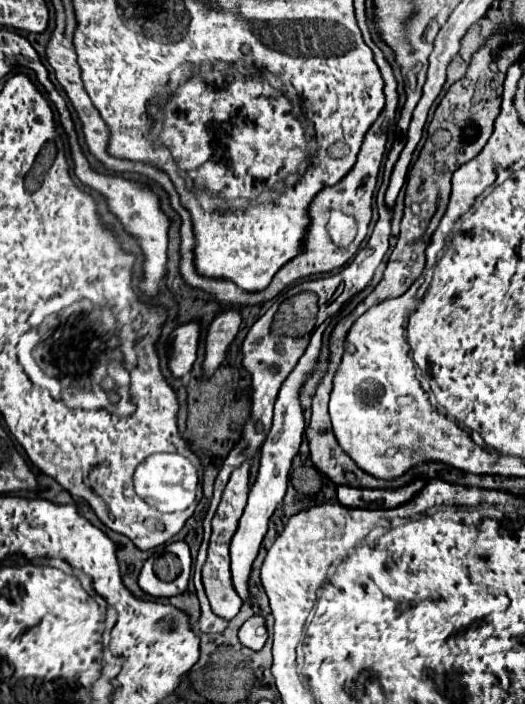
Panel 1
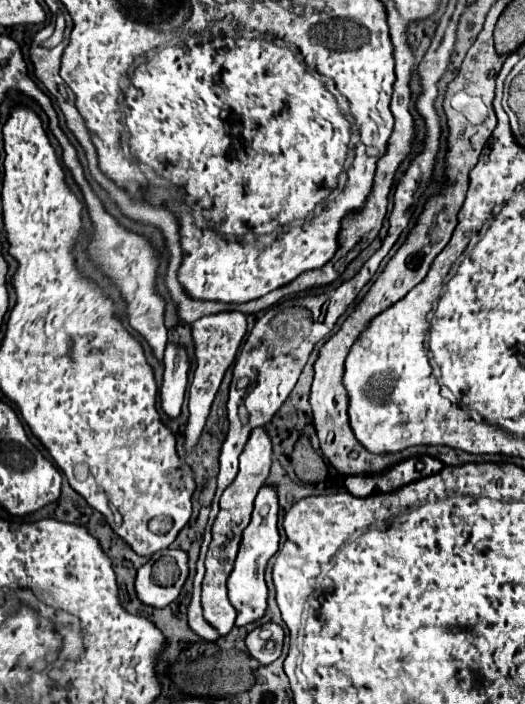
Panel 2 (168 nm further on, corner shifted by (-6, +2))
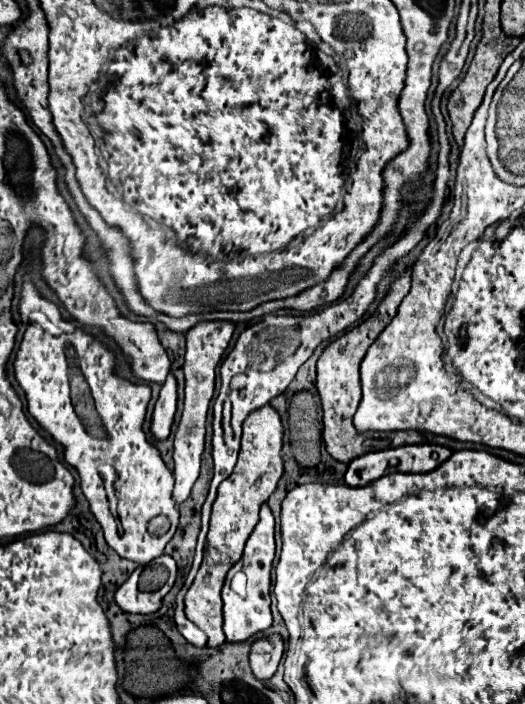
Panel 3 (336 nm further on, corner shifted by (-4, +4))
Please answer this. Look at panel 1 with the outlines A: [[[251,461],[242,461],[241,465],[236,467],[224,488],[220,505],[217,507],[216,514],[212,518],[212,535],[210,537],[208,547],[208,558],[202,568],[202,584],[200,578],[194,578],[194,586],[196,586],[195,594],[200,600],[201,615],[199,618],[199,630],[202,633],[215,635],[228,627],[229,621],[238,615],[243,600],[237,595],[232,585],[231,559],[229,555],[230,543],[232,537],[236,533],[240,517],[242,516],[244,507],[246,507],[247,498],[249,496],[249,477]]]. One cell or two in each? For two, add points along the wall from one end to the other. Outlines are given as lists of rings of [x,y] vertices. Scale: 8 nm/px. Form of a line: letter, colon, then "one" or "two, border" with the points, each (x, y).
A: two, border (202, 583), (211, 609), (217, 615), (229, 620)

